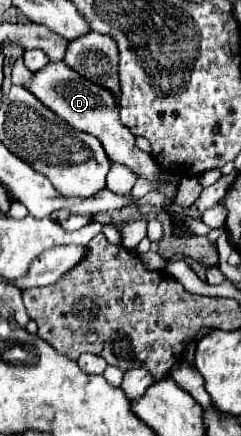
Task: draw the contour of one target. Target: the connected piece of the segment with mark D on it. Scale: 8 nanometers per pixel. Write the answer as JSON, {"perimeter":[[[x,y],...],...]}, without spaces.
{"perimeter":[[[63,61],[61,63],[47,63],[41,71],[35,73],[35,79],[27,89],[45,107],[49,107],[55,115],[65,119],[71,127],[97,137],[101,141],[107,157],[111,159],[111,163],[121,163],[121,165],[129,167],[137,177],[147,179],[149,183],[153,183],[157,187],[155,191],[159,195],[165,195],[165,197],[171,197],[171,199],[175,197],[177,183],[161,181],[163,169],[159,169],[159,165],[153,161],[153,157],[149,153],[137,149],[133,133],[119,121],[119,103],[117,103],[117,97],[113,93],[109,93],[109,89],[95,85],[95,83],[87,81],[85,77],[77,75]]]}

